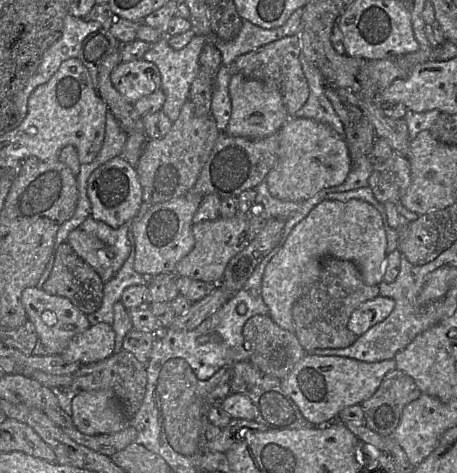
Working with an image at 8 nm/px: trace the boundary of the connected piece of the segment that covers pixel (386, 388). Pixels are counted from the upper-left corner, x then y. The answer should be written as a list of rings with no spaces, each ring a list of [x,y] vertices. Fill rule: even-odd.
[[[398,369],[389,372],[376,392],[361,404],[366,426],[383,438],[393,437],[403,410],[421,394],[411,376]]]

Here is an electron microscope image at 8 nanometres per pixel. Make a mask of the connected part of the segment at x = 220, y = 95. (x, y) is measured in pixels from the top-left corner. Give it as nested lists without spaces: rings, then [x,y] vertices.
[[[221,64],[214,78],[214,88],[211,97],[211,115],[217,128],[225,131],[232,113],[232,101],[229,94],[230,71]]]

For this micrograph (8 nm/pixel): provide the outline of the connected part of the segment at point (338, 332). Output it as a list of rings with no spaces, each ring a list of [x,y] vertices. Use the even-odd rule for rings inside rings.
[[[325,258],[318,278],[303,289],[294,303],[292,316],[295,335],[306,351],[316,349],[342,349],[351,346],[358,338],[348,327],[353,312],[364,302],[380,296],[377,285],[364,283],[359,268],[348,260]]]

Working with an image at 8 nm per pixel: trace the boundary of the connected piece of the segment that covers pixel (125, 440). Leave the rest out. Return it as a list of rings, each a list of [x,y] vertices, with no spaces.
[[[75,426],[63,430],[76,443],[109,457],[134,443],[138,433],[132,426],[116,433],[100,435],[85,435]]]

